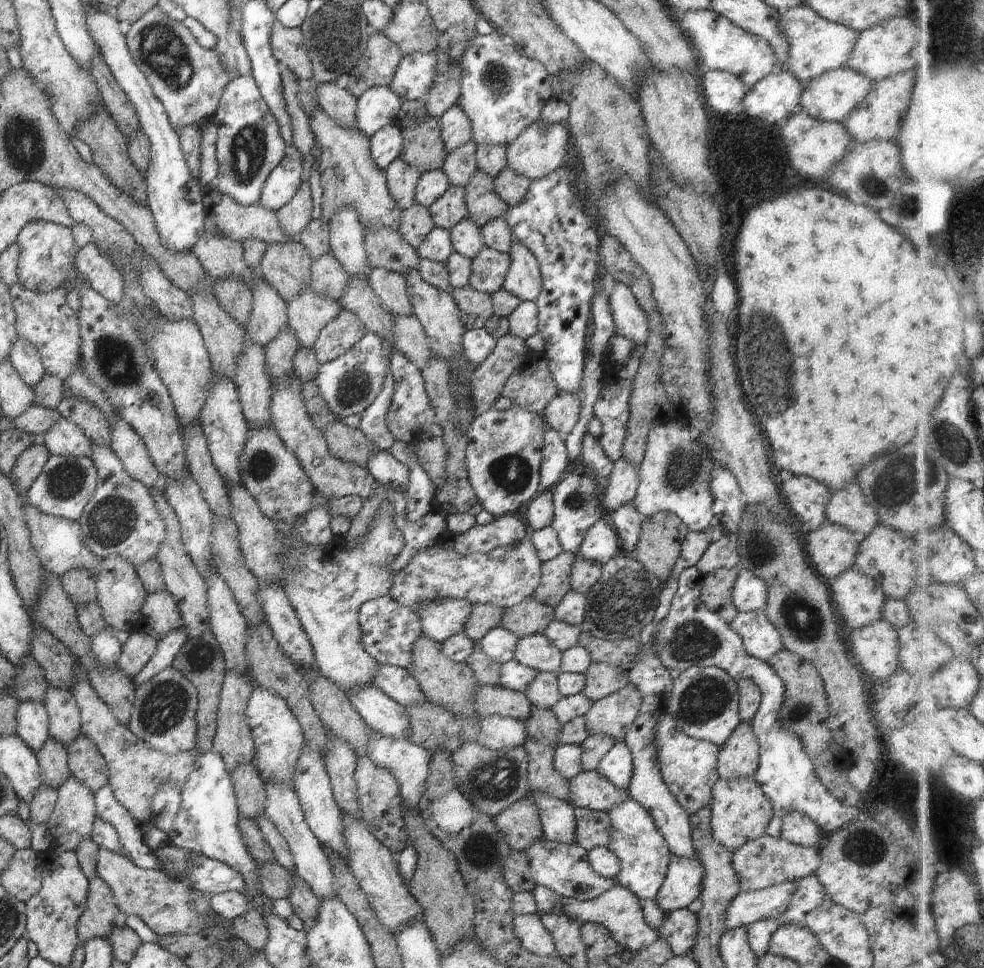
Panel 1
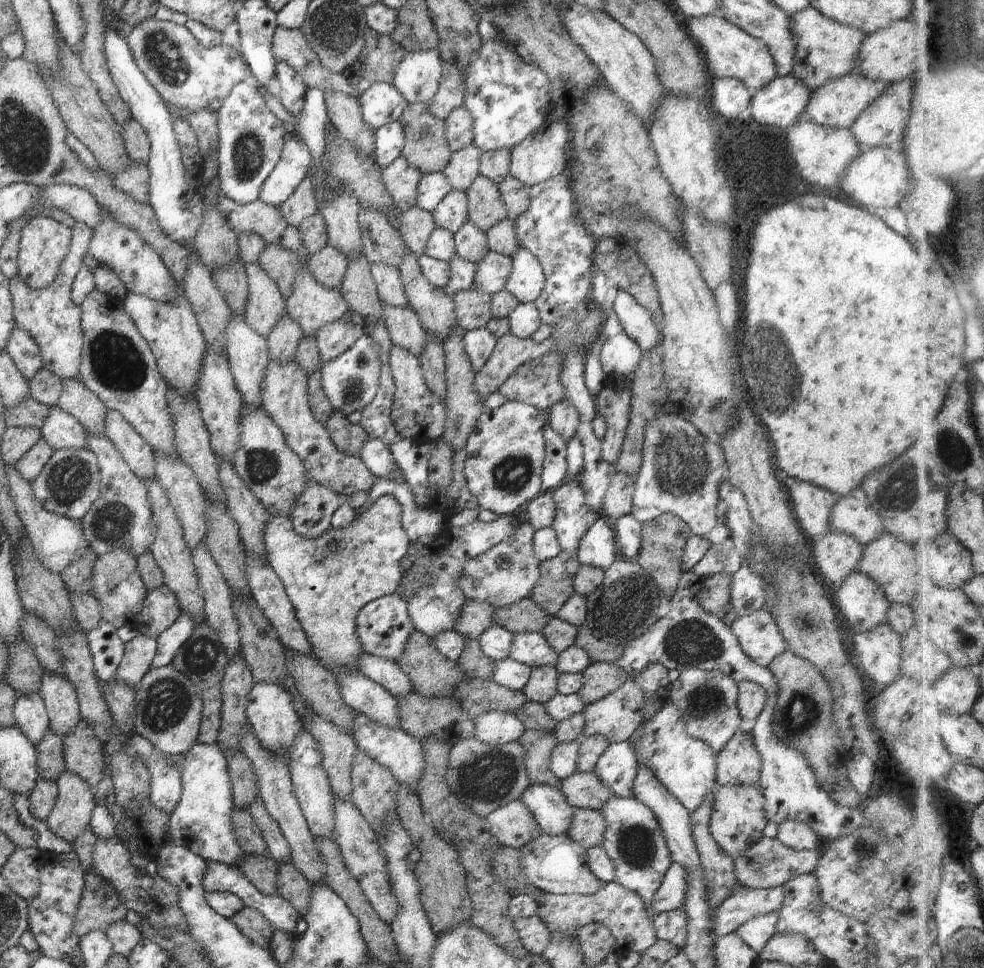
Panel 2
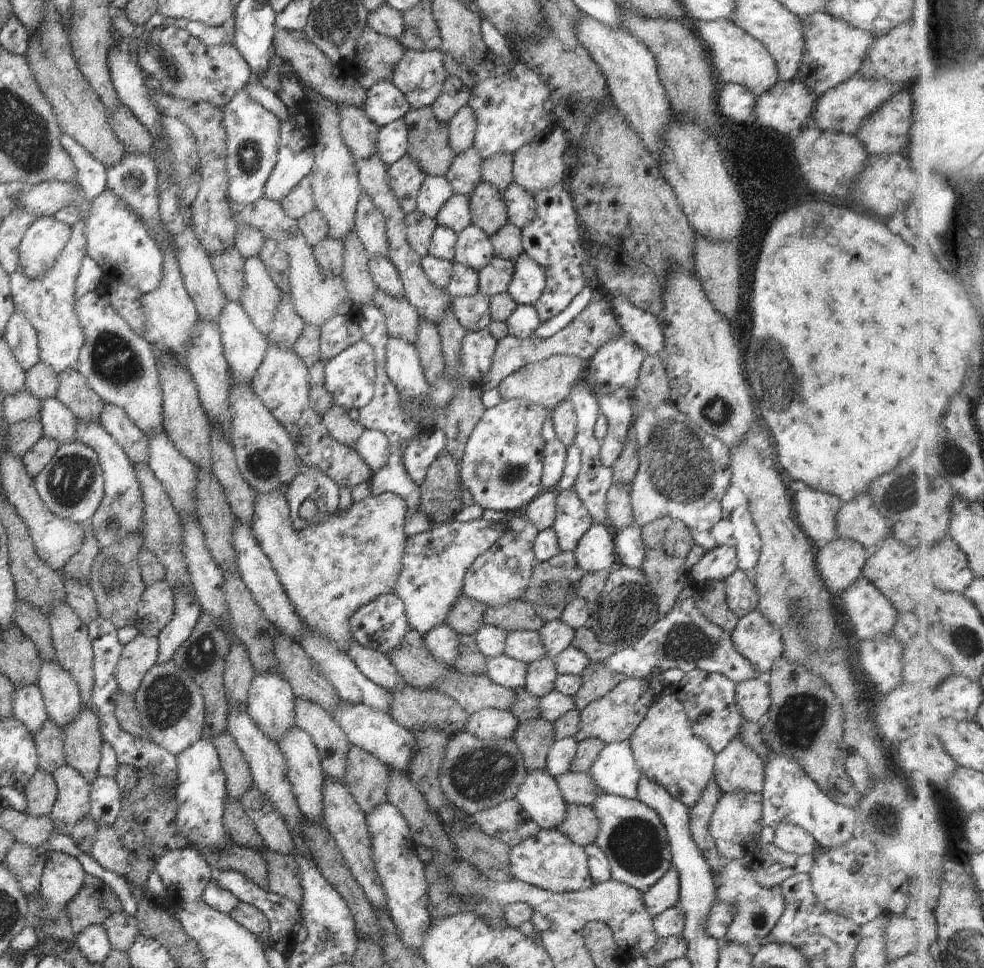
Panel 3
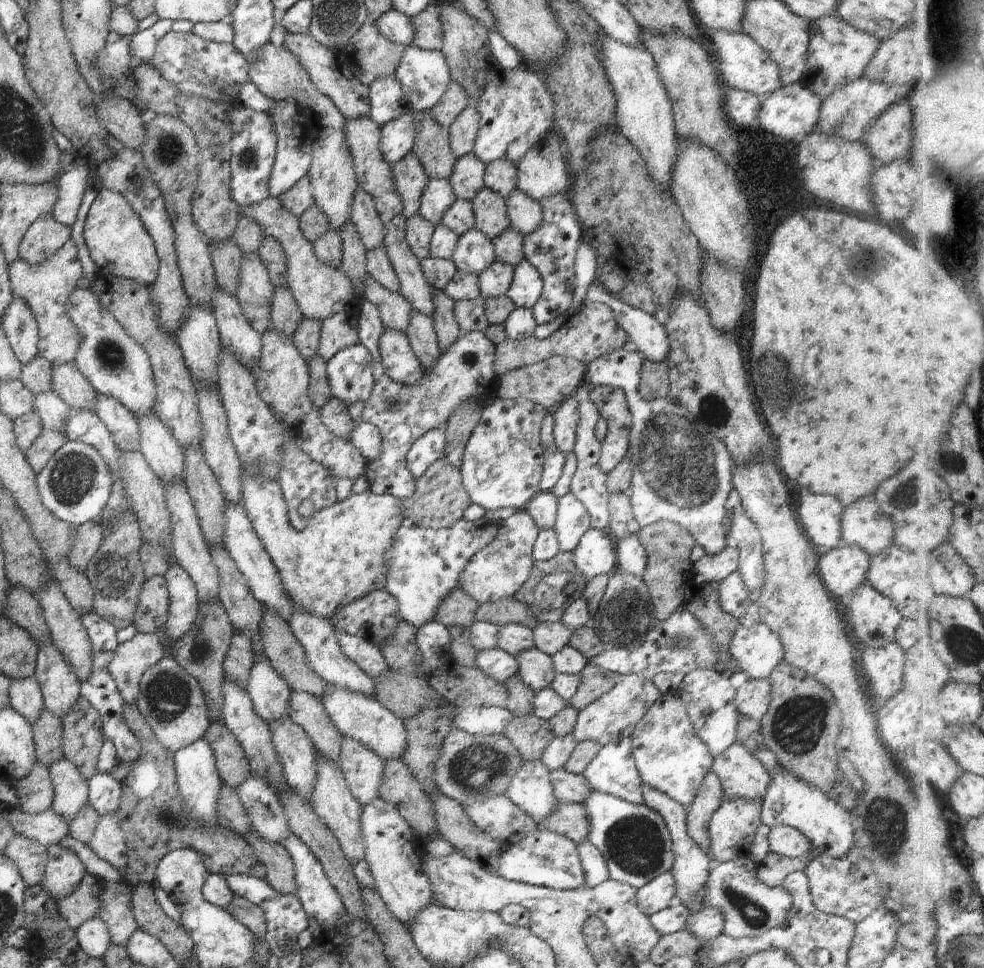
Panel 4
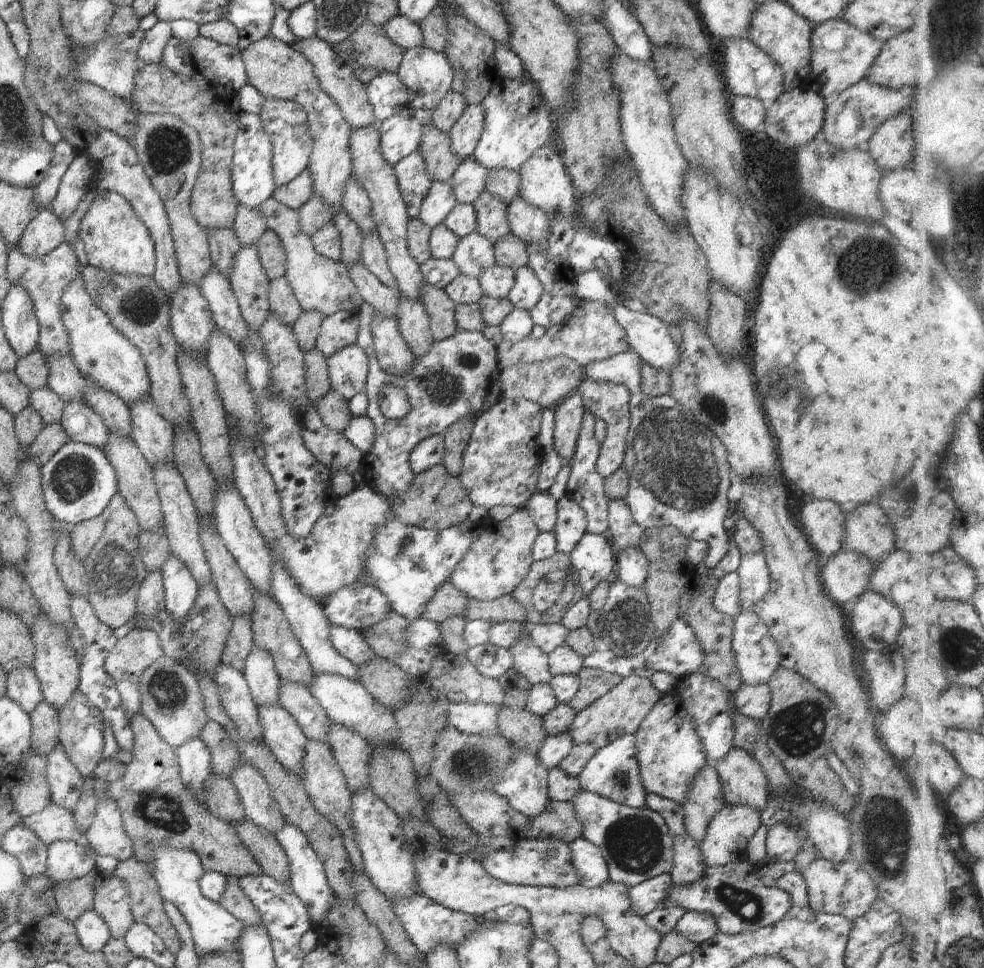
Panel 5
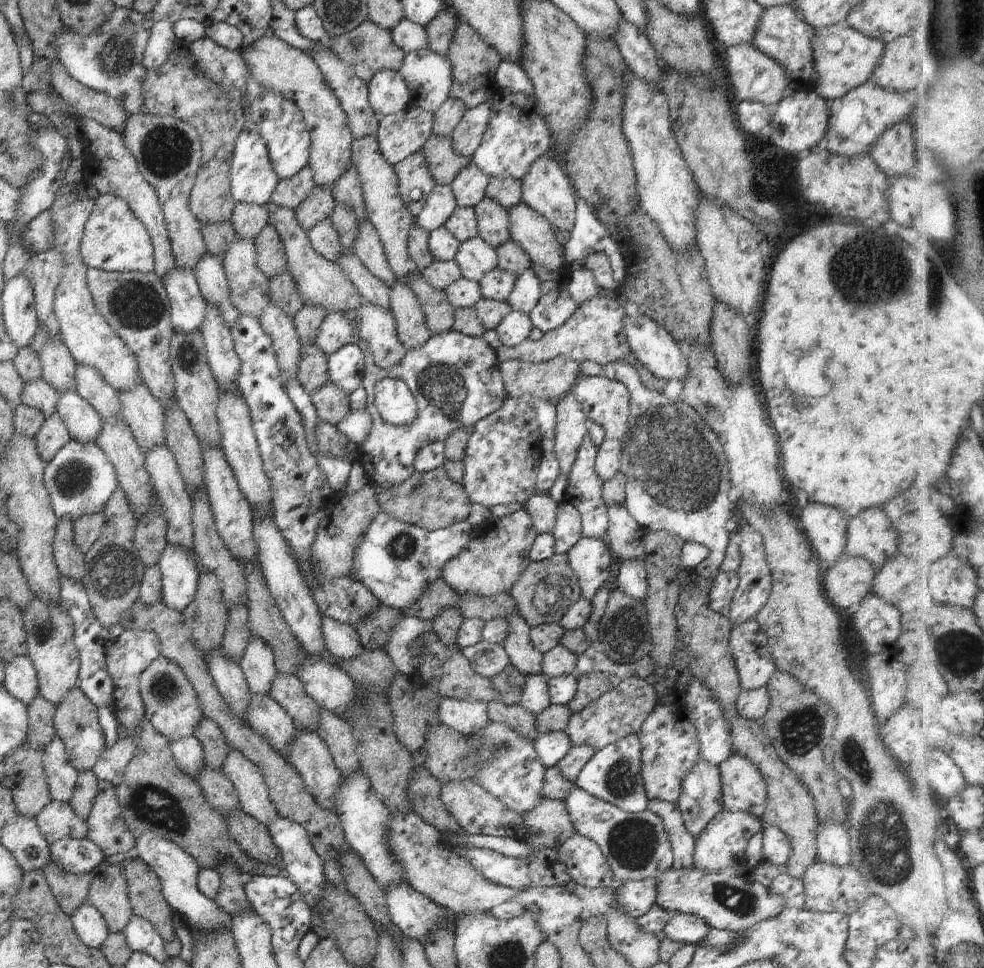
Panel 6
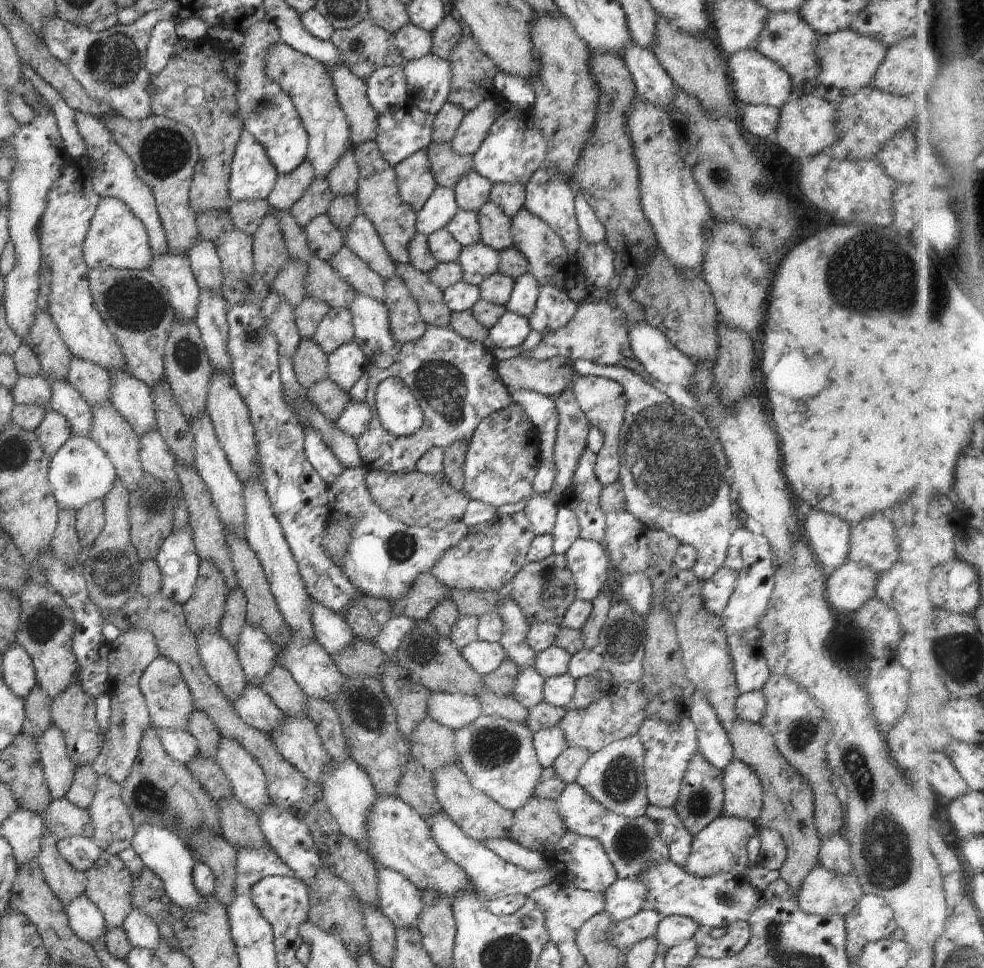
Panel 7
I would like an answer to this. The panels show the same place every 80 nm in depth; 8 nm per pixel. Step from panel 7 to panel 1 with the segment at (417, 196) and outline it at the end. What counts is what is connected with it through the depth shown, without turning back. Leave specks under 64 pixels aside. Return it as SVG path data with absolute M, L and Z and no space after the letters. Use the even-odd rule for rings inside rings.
M400 158L388 164L384 172L388 191L399 210L402 212L411 208L416 203L416 186L421 174Z

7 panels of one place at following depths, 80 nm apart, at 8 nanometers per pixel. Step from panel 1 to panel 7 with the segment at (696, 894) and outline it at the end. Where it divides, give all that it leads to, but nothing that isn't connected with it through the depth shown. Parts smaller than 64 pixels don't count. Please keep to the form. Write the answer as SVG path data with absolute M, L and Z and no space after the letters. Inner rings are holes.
M636 877L616 879L604 892L606 911L614 923L632 918L646 908L646 885Z

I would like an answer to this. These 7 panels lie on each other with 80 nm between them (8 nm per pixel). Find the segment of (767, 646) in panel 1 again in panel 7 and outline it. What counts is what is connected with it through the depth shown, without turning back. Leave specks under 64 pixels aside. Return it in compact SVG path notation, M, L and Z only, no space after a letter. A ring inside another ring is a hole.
M757 626L727 635L734 676L741 693L762 690L771 675L760 637L761 630Z

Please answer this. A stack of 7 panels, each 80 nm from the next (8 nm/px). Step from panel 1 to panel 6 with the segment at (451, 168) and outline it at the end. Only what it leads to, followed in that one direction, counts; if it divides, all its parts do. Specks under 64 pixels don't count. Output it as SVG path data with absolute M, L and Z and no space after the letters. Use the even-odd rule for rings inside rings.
M468 163L450 186L458 207L474 208L486 194L489 176L485 175L474 163Z

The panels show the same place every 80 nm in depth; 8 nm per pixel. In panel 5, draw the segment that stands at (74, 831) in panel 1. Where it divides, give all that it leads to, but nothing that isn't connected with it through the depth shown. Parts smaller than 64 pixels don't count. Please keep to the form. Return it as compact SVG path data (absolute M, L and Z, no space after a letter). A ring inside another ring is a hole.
M60 742L46 760L46 776L51 792L51 802L72 813L76 803L83 796L84 777L68 758Z

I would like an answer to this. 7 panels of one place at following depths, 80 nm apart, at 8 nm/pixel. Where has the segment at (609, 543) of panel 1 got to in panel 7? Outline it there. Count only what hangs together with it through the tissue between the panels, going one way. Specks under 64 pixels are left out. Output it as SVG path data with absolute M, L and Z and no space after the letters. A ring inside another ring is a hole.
M578 537L564 555L577 586L575 598L592 602L601 593L612 569L606 548Z

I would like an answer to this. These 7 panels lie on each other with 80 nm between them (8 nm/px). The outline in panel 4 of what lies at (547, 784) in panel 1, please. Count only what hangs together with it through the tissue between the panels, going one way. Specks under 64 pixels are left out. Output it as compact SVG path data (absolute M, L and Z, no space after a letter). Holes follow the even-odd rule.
M533 713L526 714L524 717L512 716L506 728L502 730L502 735L506 736L506 738L512 742L512 745L520 752L522 761L540 760L544 748L555 738L550 722L538 718L538 716L535 716Z

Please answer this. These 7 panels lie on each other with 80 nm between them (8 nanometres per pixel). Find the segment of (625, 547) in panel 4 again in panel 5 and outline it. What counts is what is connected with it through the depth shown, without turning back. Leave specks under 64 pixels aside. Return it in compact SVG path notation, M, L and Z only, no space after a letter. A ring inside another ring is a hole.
M636 547L617 551L618 578L628 586L642 589L647 577L646 555Z

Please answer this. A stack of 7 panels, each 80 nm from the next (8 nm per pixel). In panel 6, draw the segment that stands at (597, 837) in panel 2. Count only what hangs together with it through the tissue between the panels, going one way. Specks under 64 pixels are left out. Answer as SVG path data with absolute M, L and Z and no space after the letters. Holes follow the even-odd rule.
M541 798L541 801L532 810L522 816L523 820L517 832L517 838L529 847L544 845L545 847L558 848L564 844L565 840L568 840L568 837L577 833L564 801Z

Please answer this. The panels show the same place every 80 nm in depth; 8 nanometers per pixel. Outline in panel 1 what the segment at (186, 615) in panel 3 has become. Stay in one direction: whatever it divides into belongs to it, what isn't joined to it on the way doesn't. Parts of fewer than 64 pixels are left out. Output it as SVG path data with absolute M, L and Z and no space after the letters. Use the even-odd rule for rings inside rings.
M180 626L176 630L170 630L166 636L162 636L157 641L156 654L152 656L152 659L144 668L142 672L136 678L133 678L133 683L136 688L144 682L148 682L152 676L156 676L158 672L166 670L166 668L172 667L172 662L176 659L176 656L180 653L180 648L184 647L184 644L188 640L188 630L186 626Z

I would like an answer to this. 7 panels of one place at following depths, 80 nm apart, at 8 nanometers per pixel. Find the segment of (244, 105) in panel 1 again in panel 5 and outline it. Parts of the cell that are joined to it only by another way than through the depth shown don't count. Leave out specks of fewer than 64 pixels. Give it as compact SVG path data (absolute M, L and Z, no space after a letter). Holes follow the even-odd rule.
M240 110L238 114L238 130L233 146L231 179L233 193L238 204L256 209L265 200L273 196L277 186L274 182L273 144L271 136L264 130L262 119L254 113Z

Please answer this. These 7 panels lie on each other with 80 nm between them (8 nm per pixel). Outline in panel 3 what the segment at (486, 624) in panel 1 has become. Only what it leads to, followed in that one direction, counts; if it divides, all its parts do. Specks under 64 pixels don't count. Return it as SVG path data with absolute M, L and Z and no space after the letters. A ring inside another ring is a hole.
M462 594L450 608L444 625L452 628L456 633L473 636L478 632L478 628L485 624L482 614L486 608L489 606Z

